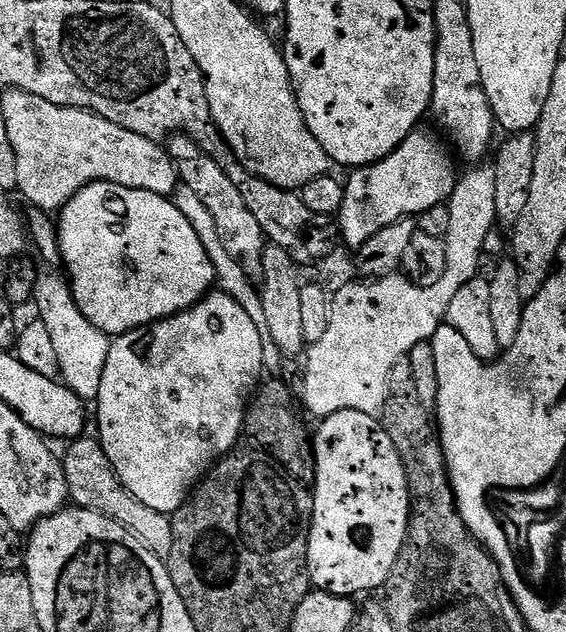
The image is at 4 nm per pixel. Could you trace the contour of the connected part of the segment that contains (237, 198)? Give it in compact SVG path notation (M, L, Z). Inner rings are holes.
M185 134L172 135L168 139L167 149L169 159L177 167L180 185L191 188L191 192L195 192L195 196L199 196L199 201L206 206L207 213L214 218L223 248L227 248L229 255L249 273L250 278L260 279L261 257L267 239L263 228L259 228L259 220L255 220L255 215L247 209L247 200L243 200L239 188L235 188L231 176L227 176L225 169L213 159L213 155L207 153L202 143Z

